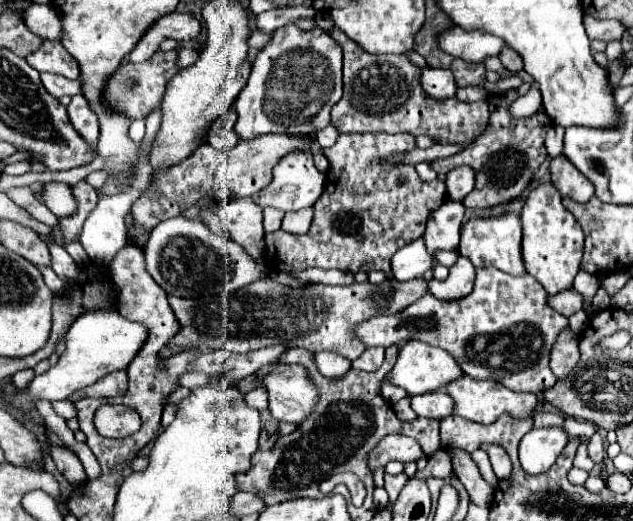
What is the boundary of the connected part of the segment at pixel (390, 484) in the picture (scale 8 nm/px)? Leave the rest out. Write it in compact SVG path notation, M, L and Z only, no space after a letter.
M402 472L402 474L396 474L396 476L386 474L386 476L384 476L384 480L386 480L384 488L386 488L388 496L390 496L390 504L394 504L394 502L396 502L396 498L398 498L398 494L400 494L400 490L402 490L402 486L406 484L408 476L406 476L404 472Z

